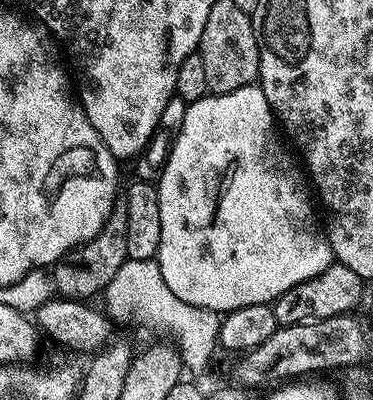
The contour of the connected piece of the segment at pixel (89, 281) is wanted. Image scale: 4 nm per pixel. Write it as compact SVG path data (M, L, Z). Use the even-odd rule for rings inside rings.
M117 195L100 231L91 239L74 245L56 265L52 266L51 276L56 292L65 299L93 299L89 297L95 296L96 293L97 296L104 294L111 279L115 279L115 275L119 275L119 267L123 267L123 263L127 260L129 260L127 255L127 203L124 196Z

